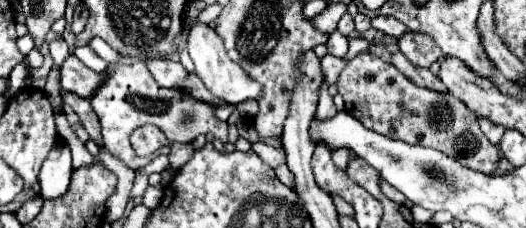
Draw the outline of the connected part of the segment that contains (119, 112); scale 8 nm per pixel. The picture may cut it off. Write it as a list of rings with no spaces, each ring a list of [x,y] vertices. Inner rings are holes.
[[[119,62],[109,64],[105,70],[105,82],[101,82],[101,86],[93,92],[93,98],[89,98],[89,102],[101,122],[103,148],[133,170],[143,168],[159,154],[169,154],[169,146],[159,148],[155,154],[147,158],[139,158],[135,154],[129,138],[135,128],[145,124],[157,126],[169,138],[169,142],[193,142],[199,134],[207,134],[207,132],[211,132],[221,142],[227,142],[227,122],[221,122],[215,116],[211,104],[195,100],[185,90],[157,86],[145,62],[135,62],[131,66]]]

